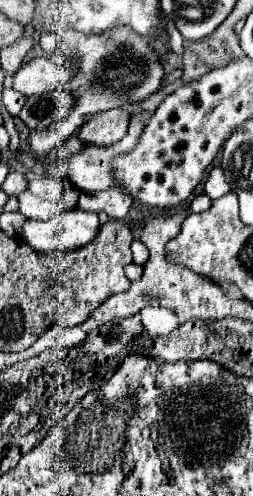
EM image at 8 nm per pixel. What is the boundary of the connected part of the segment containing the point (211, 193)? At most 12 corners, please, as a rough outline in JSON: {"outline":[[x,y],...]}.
{"outline":[[214,166],[204,182],[210,200],[228,194],[230,184],[222,166]]}

